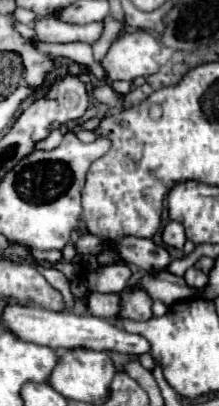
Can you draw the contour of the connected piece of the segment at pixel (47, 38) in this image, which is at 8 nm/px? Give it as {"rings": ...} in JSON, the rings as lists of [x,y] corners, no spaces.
{"rings":[[[58,16],[36,20],[34,30],[42,42],[86,42],[94,44],[104,30],[104,22],[92,22],[84,26],[62,22]]]}

